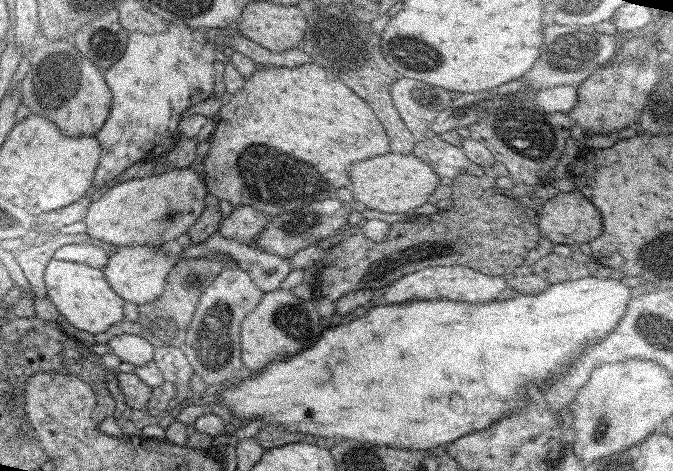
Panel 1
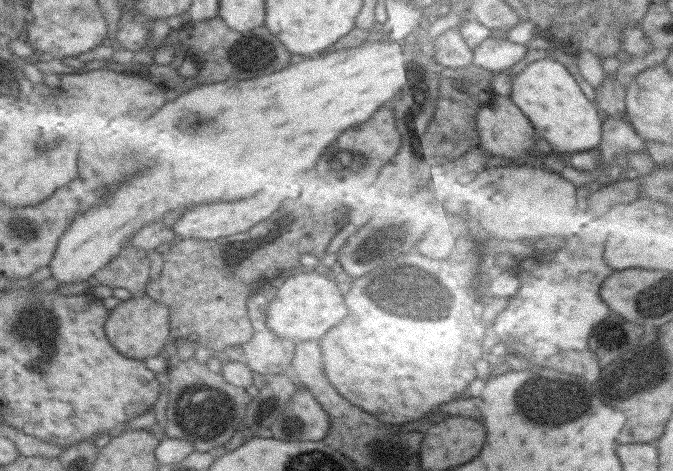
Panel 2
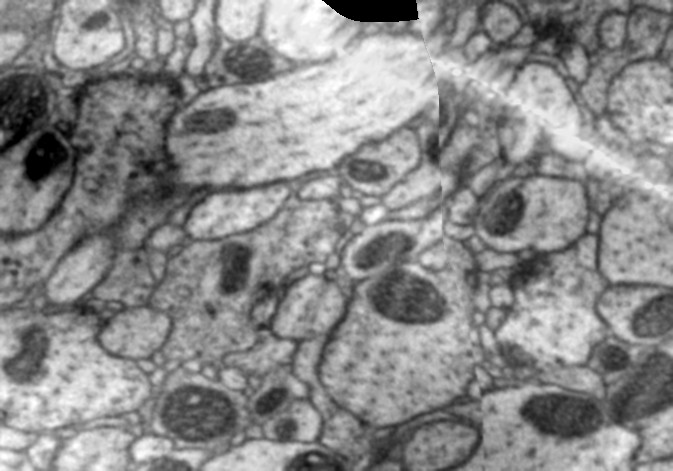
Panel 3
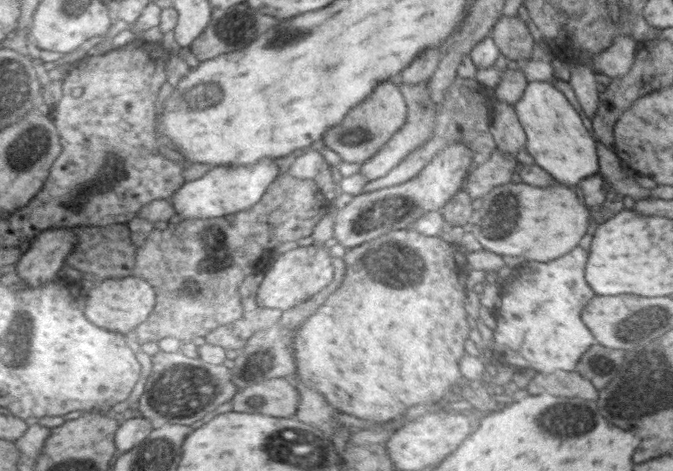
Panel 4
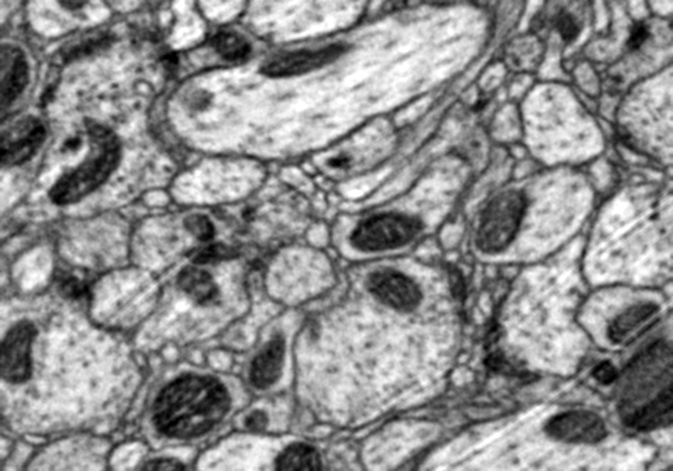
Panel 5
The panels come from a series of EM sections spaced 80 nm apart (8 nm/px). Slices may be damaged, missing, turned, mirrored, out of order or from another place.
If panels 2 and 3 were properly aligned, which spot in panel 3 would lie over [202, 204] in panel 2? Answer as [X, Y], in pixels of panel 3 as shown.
[206, 200]

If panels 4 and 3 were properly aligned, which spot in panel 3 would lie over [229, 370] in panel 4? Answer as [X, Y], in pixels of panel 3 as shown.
[250, 396]

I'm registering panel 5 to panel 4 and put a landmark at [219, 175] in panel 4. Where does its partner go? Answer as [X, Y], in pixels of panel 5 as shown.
[206, 169]

